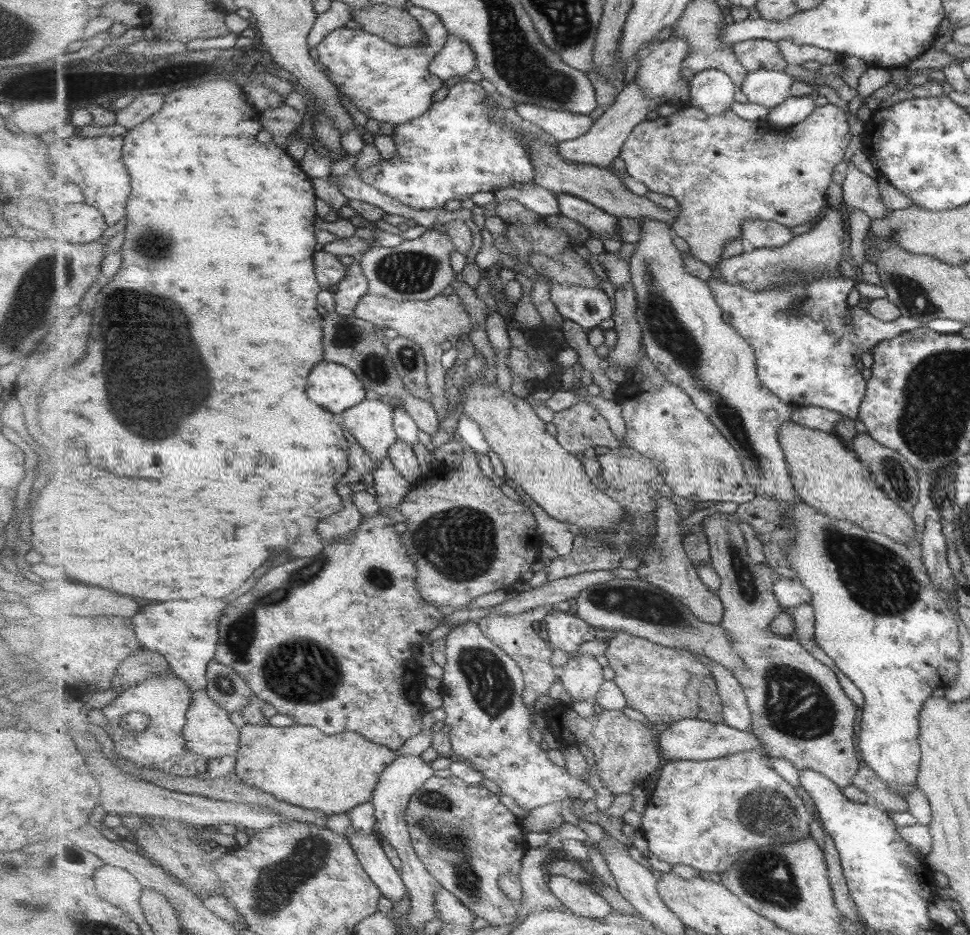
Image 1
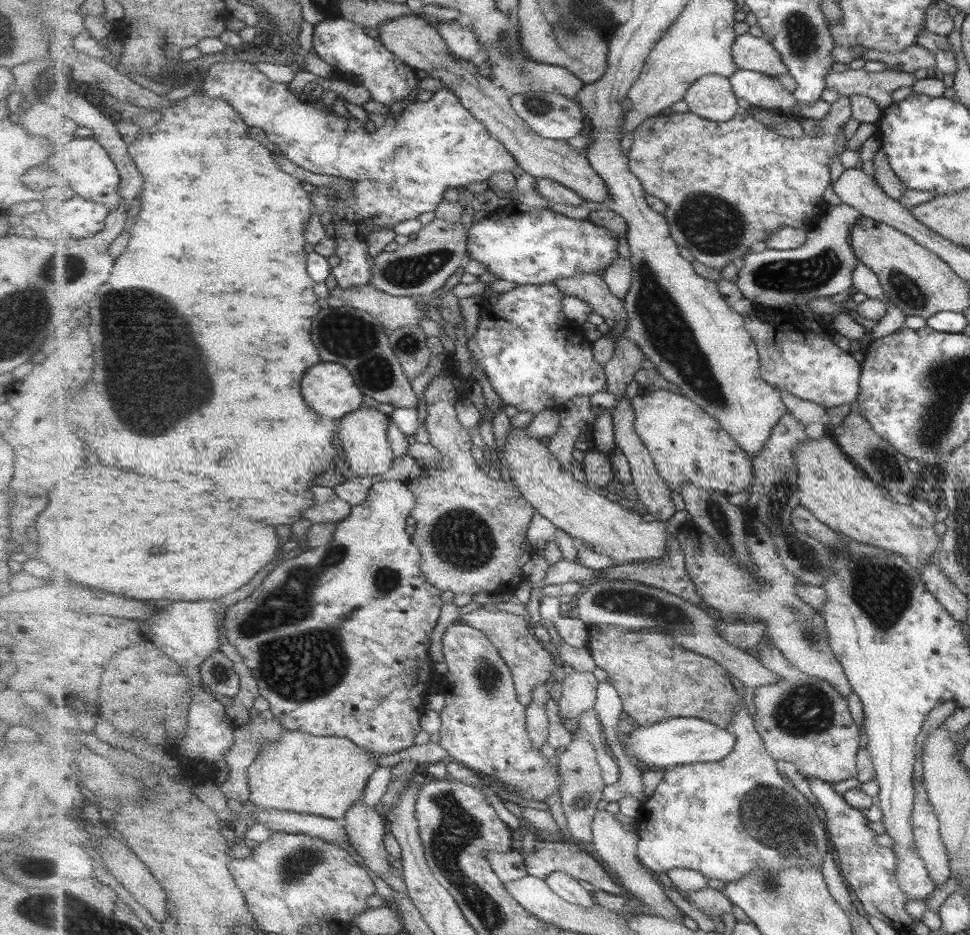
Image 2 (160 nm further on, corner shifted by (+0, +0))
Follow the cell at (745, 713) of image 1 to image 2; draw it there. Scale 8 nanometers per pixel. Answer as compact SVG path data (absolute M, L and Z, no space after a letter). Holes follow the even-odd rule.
M743 702L738 707L740 710L734 721L726 728L736 736L735 750L720 761L685 764L665 770L652 797L637 812L635 831L641 838L638 856L649 870L665 873L672 868L688 868L727 884L743 880L756 870L771 873L797 866L803 870L822 871L825 857L833 850L827 822L819 818L817 808L807 803L799 790L788 787L777 768L777 761L767 751L755 719L749 716Z

